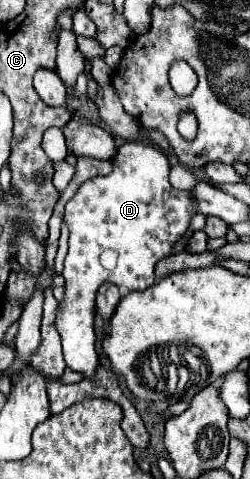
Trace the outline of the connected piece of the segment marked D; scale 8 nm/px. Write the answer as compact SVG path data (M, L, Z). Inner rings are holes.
M125 142L117 156L121 156L121 164L113 164L109 176L85 180L77 194L67 202L63 222L69 230L69 250L63 260L63 278L65 278L65 296L61 304L57 304L55 328L63 340L65 362L71 370L83 372L85 378L95 374L99 366L99 356L95 350L95 296L101 284L111 282L115 286L125 286L129 292L143 292L153 284L155 264L163 260L171 246L187 232L191 218L195 216L195 202L191 192L181 192L171 188L169 184L169 162L167 156L151 144L143 142Z

